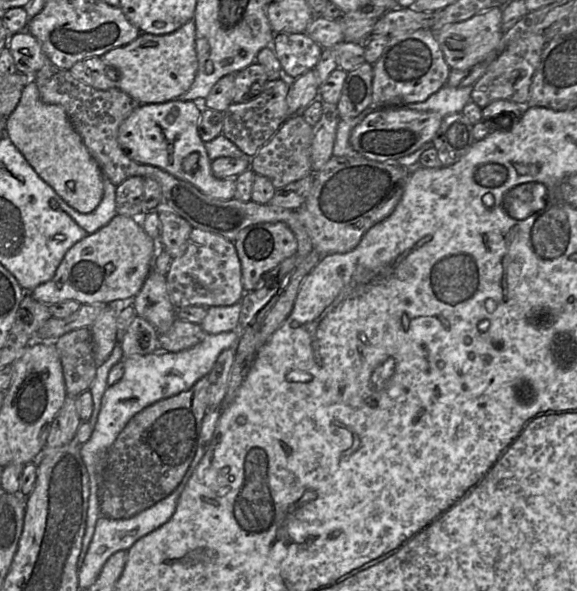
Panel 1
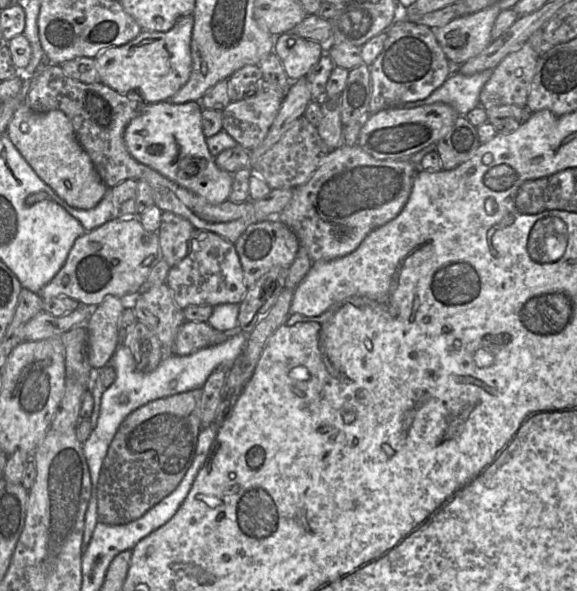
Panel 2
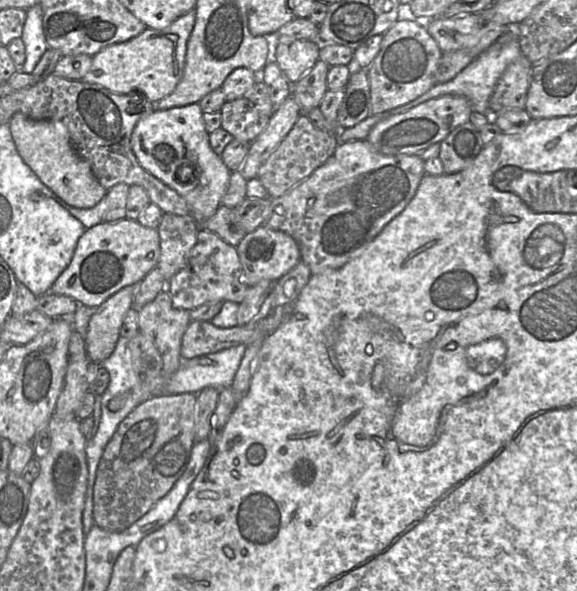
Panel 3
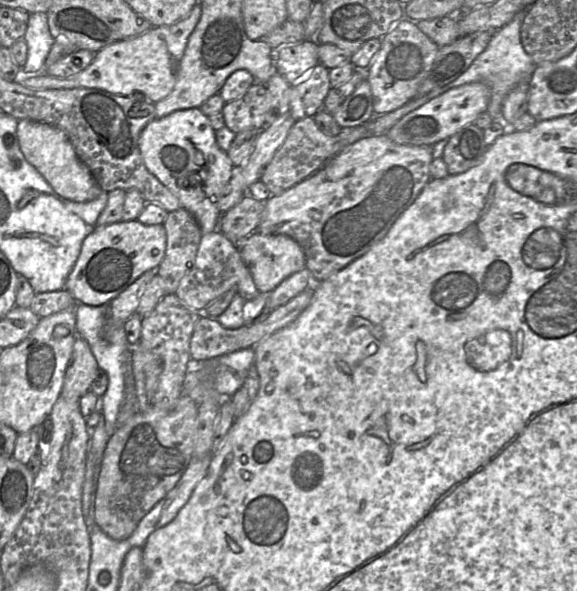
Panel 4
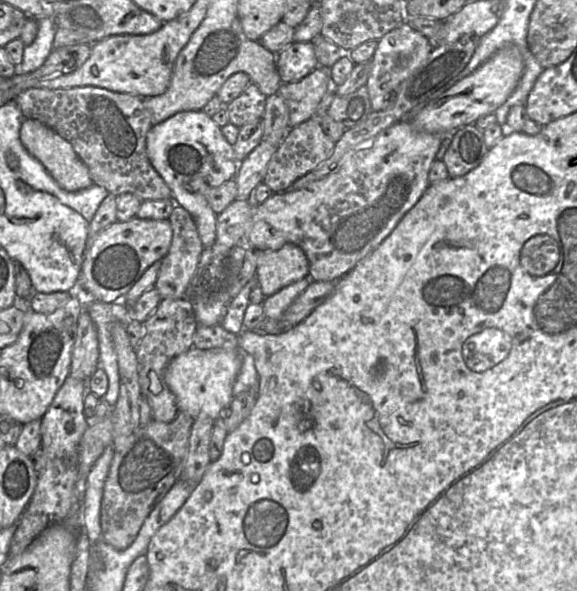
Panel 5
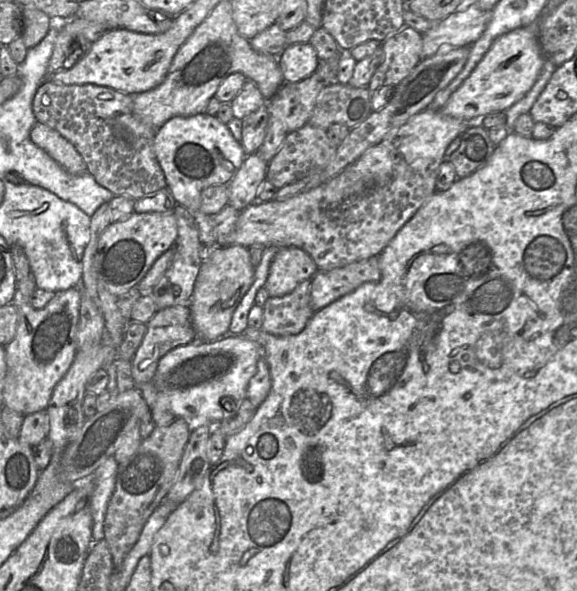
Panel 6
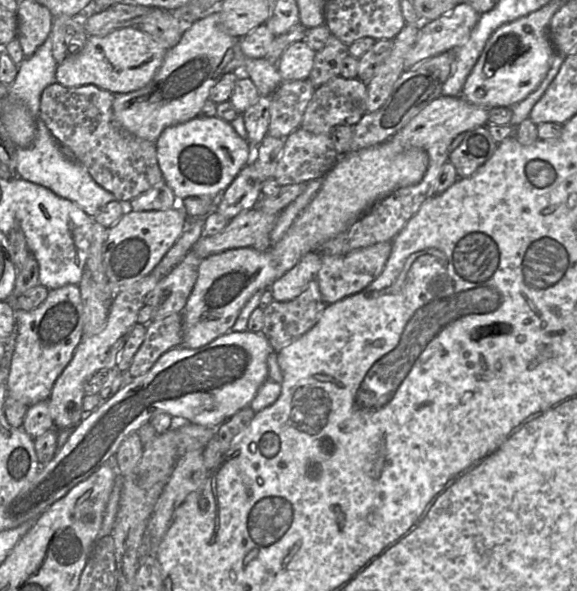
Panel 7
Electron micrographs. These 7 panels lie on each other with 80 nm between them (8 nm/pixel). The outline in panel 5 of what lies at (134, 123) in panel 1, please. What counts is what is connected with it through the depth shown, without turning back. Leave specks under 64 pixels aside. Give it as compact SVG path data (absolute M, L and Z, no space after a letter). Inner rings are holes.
M202 110L178 112L150 128L146 150L152 166L172 191L173 201L192 215L203 248L211 247L217 238L218 215L206 198L188 184L193 178L203 178L210 187L218 187L236 176L240 162L233 146L223 136L221 127Z

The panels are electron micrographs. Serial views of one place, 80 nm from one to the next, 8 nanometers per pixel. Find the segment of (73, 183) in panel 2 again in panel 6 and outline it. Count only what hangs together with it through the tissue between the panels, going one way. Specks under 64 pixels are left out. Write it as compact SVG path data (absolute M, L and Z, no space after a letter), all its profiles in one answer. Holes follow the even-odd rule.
M37 122L30 131L32 142L46 151L68 173L89 173L87 165L75 147L56 130Z

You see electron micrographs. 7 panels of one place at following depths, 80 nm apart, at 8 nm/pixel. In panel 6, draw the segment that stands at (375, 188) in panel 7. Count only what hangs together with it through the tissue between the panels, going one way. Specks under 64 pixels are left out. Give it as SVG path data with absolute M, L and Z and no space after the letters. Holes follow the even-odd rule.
M221 246L205 253L189 302L196 340L211 342L229 334L232 315L253 284L254 277L255 267L246 247Z

